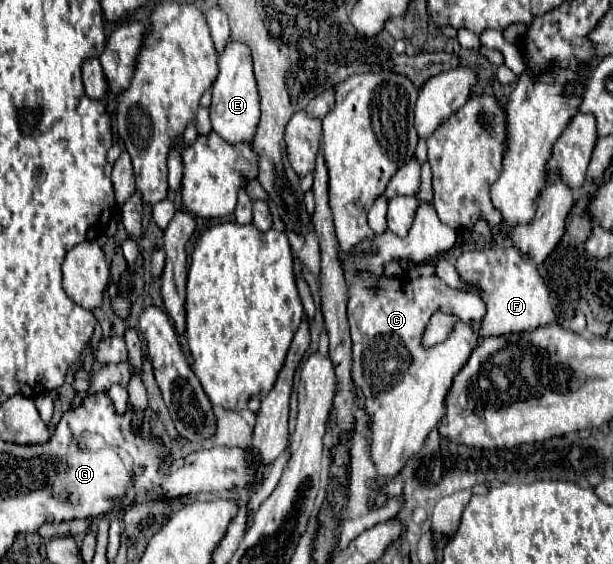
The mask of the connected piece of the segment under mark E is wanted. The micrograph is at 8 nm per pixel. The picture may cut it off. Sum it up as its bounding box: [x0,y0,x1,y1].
[209,41,259,145]

